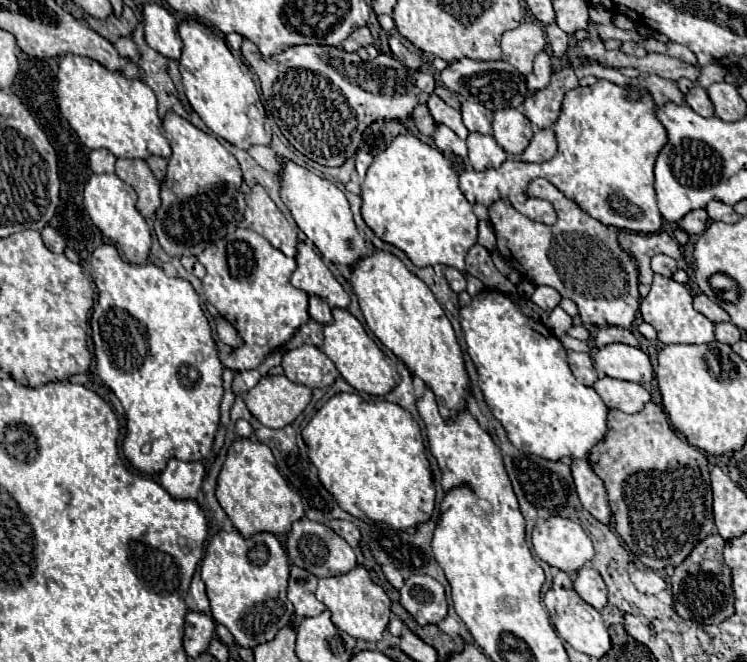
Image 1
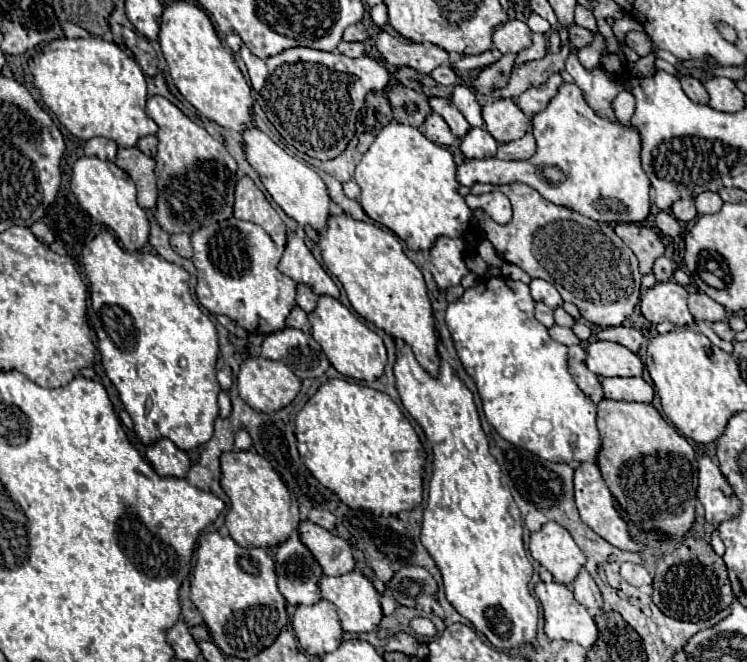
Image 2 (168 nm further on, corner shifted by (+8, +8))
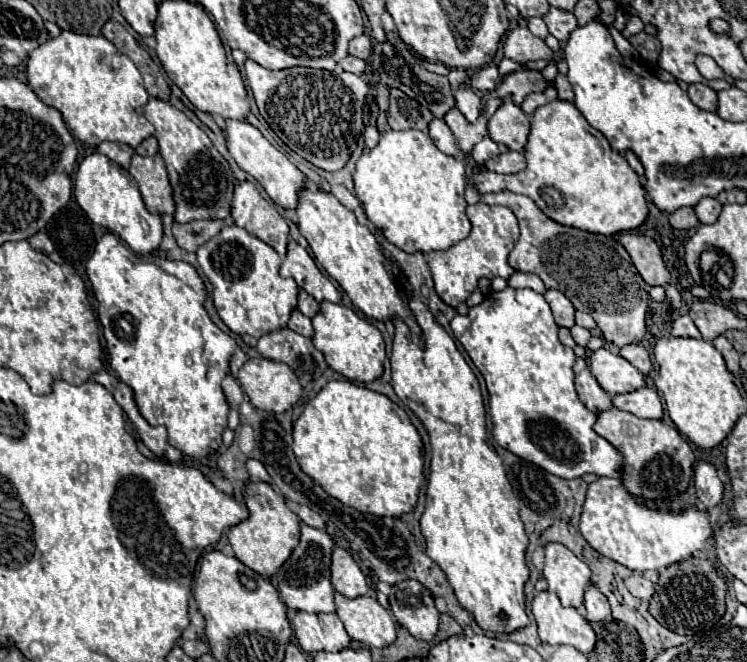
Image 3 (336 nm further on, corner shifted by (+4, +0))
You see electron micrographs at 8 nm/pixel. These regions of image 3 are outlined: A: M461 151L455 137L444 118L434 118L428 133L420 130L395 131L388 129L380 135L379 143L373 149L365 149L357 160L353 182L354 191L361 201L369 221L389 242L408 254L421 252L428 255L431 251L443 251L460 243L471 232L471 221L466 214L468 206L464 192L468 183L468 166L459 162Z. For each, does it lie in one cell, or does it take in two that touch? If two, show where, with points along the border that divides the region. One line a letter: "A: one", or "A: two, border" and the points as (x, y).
A: two, border (428, 133), (432, 142), (439, 149), (448, 155), (458, 158)

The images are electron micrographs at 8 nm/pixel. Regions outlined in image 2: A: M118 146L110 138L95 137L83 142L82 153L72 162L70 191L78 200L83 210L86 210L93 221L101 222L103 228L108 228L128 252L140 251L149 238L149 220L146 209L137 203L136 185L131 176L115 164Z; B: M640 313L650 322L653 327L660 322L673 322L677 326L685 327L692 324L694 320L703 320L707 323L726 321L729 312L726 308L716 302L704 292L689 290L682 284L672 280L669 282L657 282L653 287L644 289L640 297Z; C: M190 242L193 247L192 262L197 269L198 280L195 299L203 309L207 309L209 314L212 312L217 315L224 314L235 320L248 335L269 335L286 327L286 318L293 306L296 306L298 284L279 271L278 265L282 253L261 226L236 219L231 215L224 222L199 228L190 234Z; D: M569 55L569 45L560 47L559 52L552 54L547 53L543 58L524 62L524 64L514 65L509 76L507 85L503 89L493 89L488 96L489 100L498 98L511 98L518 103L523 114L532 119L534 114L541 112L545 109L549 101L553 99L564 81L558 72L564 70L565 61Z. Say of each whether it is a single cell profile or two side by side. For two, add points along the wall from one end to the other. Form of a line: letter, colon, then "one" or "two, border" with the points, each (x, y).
A: two, border (81, 153), (97, 157), (113, 161)
B: two, border (689, 290), (687, 293), (687, 307), (694, 319)
C: one
D: two, border (557, 73), (553, 73), (540, 85), (526, 89), (518, 97), (517, 101)

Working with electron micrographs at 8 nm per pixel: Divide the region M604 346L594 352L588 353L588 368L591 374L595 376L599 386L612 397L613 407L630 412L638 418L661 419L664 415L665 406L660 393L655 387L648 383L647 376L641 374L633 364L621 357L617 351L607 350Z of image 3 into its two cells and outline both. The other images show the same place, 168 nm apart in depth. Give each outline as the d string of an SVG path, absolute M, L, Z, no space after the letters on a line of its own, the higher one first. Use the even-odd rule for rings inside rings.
M604 346L588 353L588 368L599 386L613 397L614 394L632 392L648 383L647 376L641 374L633 364L621 357L617 351Z
M649 383L632 392L614 394L612 403L613 407L638 418L661 419L665 410L660 393Z

